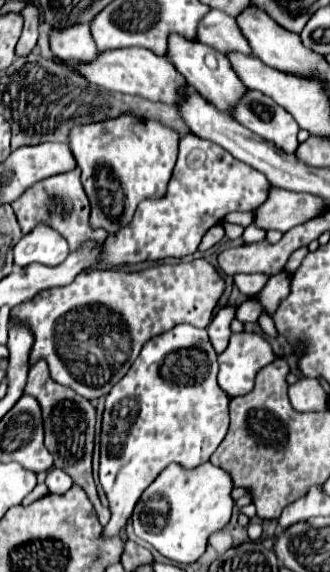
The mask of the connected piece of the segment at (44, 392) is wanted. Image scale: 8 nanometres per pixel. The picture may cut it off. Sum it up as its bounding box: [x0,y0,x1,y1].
[24,361,110,525]

